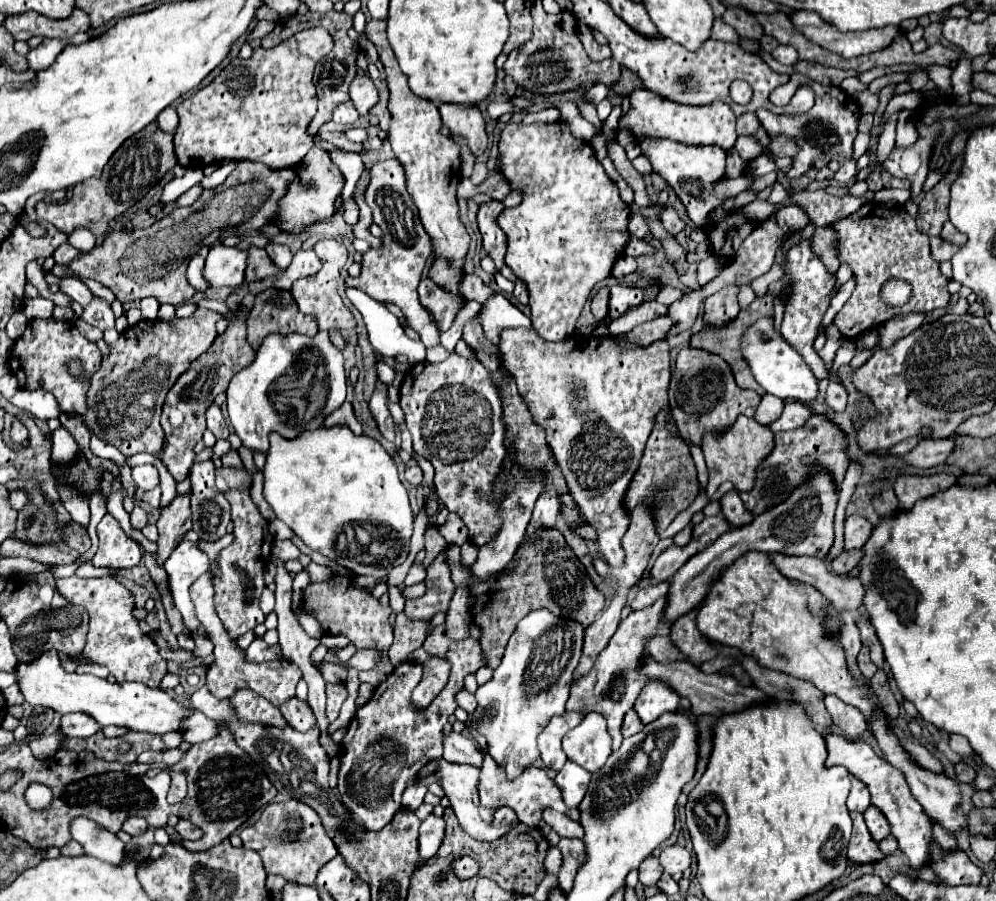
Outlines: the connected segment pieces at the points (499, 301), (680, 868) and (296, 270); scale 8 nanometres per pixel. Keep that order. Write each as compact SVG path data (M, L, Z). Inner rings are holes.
M503 295L491 297L481 313L479 319L483 323L487 339L491 339L495 345L499 343L499 333L509 327L531 327L531 319L525 317L515 305L511 305Z
M673 845L673 847L665 847L661 851L659 861L661 861L661 867L667 873L677 875L677 873L683 873L691 865L691 855L689 855L689 851L685 847Z
M311 249L311 251L299 251L293 255L293 261L291 265L279 273L277 277L267 277L263 281L255 281L255 283L249 283L249 291L253 295L265 291L265 289L285 289L289 291L293 281L301 279L301 277L309 277L313 273L317 273L321 269L321 259L317 257L317 253Z

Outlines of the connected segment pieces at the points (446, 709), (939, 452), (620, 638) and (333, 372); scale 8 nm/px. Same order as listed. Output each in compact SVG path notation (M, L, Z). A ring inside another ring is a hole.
M439 625L431 631L431 635L425 641L425 649L427 651L439 651L439 657L457 657L457 669L453 669L451 677L449 677L449 685L439 693L439 697L427 707L427 711L417 711L411 707L411 691L417 687L417 677L421 675L423 667L421 665L399 665L395 667L395 671L375 689L373 699L357 711L355 719L351 721L347 735L341 741L341 765L339 765L339 781L337 781L337 791L341 795L343 805L363 823L365 829L369 831L379 831L383 829L393 815L397 813L397 809L401 807L401 795L403 791L413 785L419 779L421 769L429 763L429 761L437 761L443 755L443 727L449 719L449 715L453 715L453 711L457 709L455 703L455 695L465 687L463 679L469 673L477 673L477 669L485 667L485 655L481 653L481 645L477 645L477 641L473 637L465 637L465 639L449 639L445 635L445 625Z
M923 439L911 449L907 455L903 455L905 463L917 469L929 469L939 463L945 463L949 453L953 451L951 439Z
M661 597L651 607L645 607L641 611L631 611L629 617L621 621L621 625L615 631L615 635L611 637L609 645L597 657L593 669L571 685L571 697L567 701L567 711L585 711L587 709L587 711L601 713L607 721L609 735L613 737L613 751L617 751L623 741L623 735L621 735L623 717L633 707L637 695L641 693L643 685L647 683L645 677L641 677L641 673L637 673L637 669L641 665L641 657L649 655L645 643L655 635L671 633L671 623L663 621L665 605L667 605L667 597Z
M319 331L315 337L273 333L263 341L255 361L231 379L227 409L243 447L267 453L269 433L293 439L303 431L319 429L325 417L343 405L345 393L343 355L335 349L327 331Z

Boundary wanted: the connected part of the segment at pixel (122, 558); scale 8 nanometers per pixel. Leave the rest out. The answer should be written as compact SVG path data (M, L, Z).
M105 515L97 525L99 549L93 557L97 567L133 567L141 559L139 543L133 541L117 523L113 515Z

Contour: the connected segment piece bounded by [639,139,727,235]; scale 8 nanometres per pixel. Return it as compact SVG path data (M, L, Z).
M647 139L639 143L639 147L643 155L651 161L655 173L659 173L673 187L673 191L681 197L691 221L697 227L701 227L707 235L713 233L713 225L709 225L709 215L725 203L725 199L719 199L713 193L715 183L725 179L725 157L727 157L725 151L717 145L709 145L709 147L697 145L695 147L695 145L675 143L669 139Z

